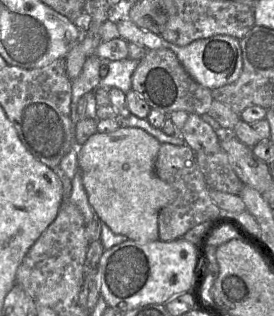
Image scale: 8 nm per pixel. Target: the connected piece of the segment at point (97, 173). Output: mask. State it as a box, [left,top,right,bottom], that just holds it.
[78,127,177,242]

